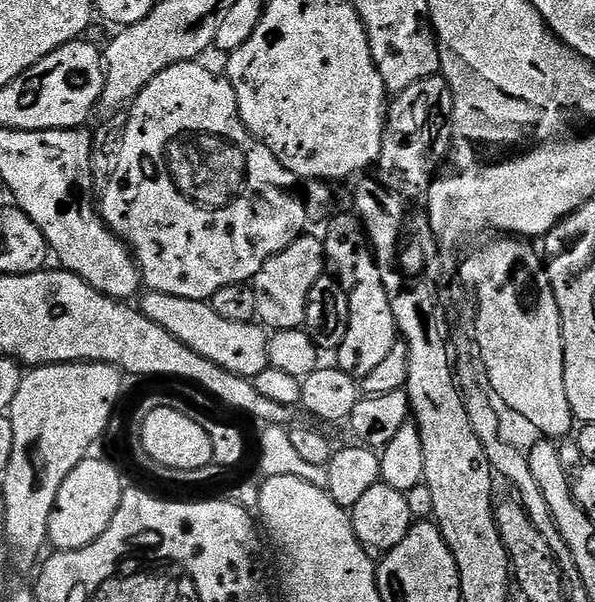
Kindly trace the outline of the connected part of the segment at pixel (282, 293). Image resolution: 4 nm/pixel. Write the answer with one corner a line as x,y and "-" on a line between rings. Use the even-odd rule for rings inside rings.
303,236
288,244
284,252
276,252
256,272
252,285
256,292
257,321
267,331
300,330
306,325
306,309
308,308
308,292
327,273
326,247
323,239

